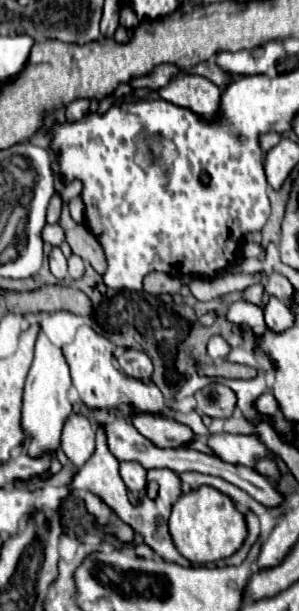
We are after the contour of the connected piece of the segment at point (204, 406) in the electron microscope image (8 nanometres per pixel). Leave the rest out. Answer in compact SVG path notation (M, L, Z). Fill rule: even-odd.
M212 382L194 394L196 412L210 418L230 418L236 408L236 394L218 382Z

